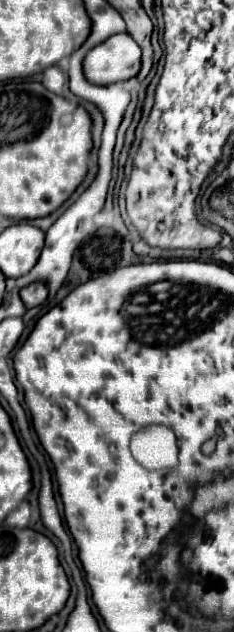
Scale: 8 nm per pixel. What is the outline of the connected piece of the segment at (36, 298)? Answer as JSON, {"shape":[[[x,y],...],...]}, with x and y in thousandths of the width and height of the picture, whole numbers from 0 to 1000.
{"shape":[[[175,446],[124,449],[90,459],[90,475],[98,475],[107,487],[150,487],[150,484],[184,481],[192,472],[201,472],[201,453]]]}

